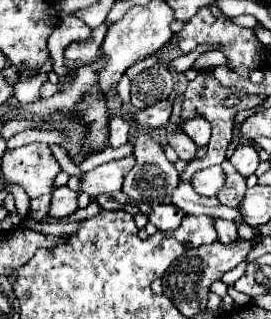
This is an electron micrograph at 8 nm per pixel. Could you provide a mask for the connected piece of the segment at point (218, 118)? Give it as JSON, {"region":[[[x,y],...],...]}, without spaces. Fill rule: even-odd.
{"region":[[[207,68],[207,72],[199,72],[197,78],[187,84],[187,90],[185,90],[185,94],[183,94],[181,120],[184,122],[192,119],[193,116],[197,116],[197,114],[203,116],[203,118],[211,124],[211,140],[209,140],[209,146],[207,146],[207,154],[205,154],[201,160],[193,160],[193,162],[187,164],[187,170],[181,174],[181,180],[189,182],[191,176],[193,176],[197,170],[209,168],[209,166],[213,166],[213,164],[221,164],[221,162],[225,160],[225,150],[227,150],[227,146],[229,146],[229,142],[231,142],[231,138],[233,138],[233,136],[231,136],[231,132],[233,132],[233,118],[235,118],[235,114],[237,114],[239,110],[249,108],[249,96],[247,96],[247,94],[241,96],[243,102],[241,102],[239,106],[235,106],[235,108],[223,106],[223,98],[227,98],[227,96],[233,94],[233,92],[237,92],[237,90],[229,90],[229,88],[221,86],[221,84],[213,78],[213,68]]]}

